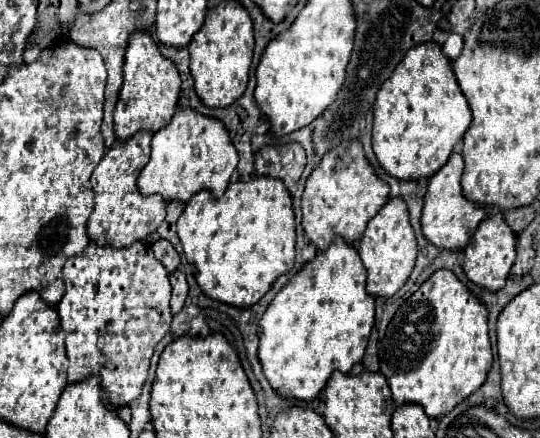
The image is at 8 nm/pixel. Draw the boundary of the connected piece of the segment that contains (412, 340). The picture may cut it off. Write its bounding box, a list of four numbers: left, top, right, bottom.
[379,270,493,418]

